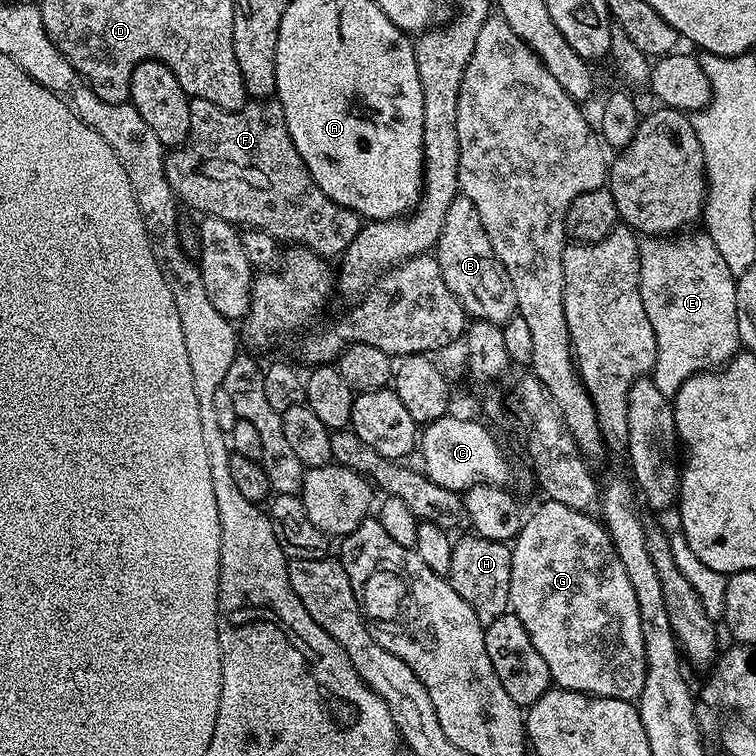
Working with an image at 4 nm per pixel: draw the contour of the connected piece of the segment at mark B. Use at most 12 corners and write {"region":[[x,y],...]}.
{"region":[[470,198],[446,210],[434,255],[467,317],[503,326],[514,282]]}

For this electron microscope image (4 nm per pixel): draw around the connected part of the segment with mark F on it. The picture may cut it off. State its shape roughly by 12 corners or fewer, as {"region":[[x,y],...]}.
{"region":[[189,99],[181,205],[339,257],[361,217],[320,189],[279,100]]}

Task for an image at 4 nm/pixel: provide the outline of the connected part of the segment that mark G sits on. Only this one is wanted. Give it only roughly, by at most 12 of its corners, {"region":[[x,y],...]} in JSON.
{"region":[[545,499],[510,611],[555,687],[639,701],[638,598],[597,517]]}

